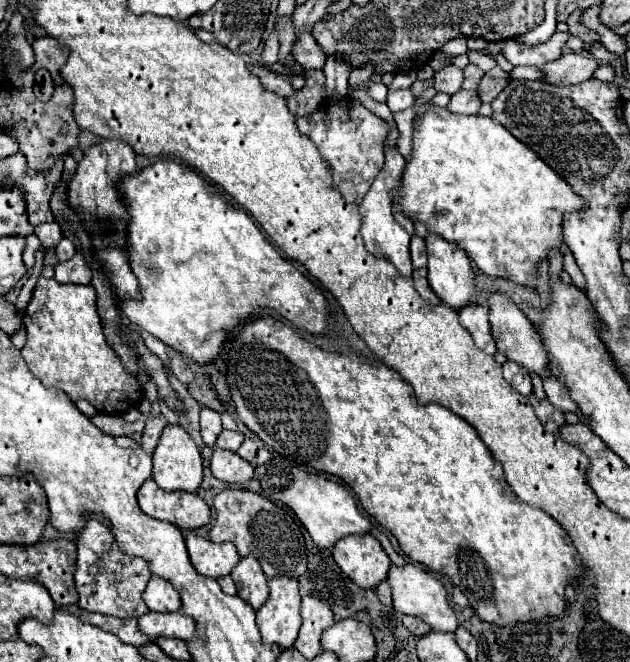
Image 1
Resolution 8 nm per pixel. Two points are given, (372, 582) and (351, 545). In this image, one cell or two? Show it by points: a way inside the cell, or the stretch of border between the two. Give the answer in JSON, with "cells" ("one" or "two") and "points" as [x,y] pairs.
{"cells":"one","points":[[371,573],[363,565]]}

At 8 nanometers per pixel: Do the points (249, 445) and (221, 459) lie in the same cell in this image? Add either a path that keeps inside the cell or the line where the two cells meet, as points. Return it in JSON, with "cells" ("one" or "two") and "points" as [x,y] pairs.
{"cells":"two","points":[[236,451],[244,460],[247,460],[248,462],[254,464]]}

